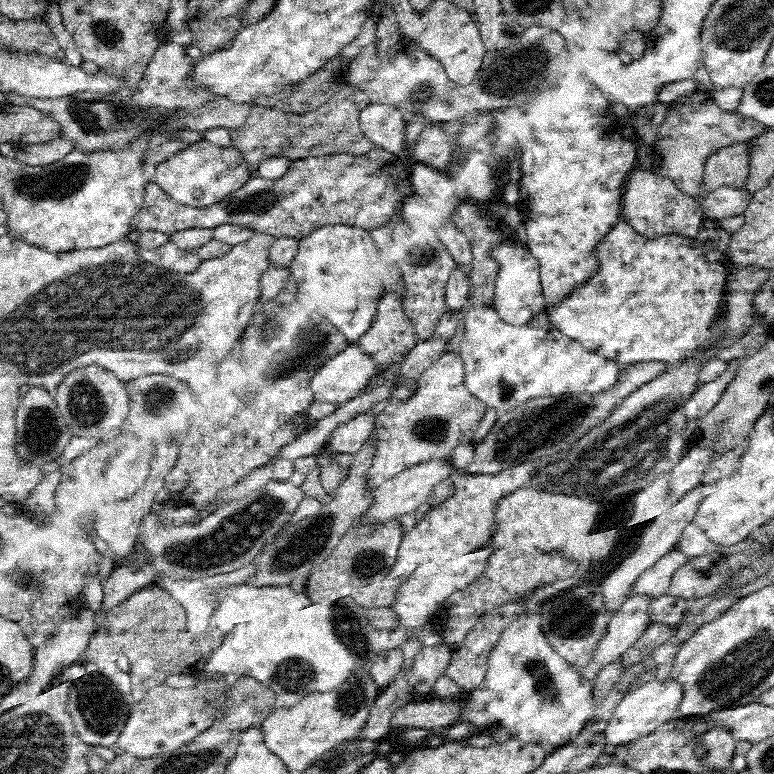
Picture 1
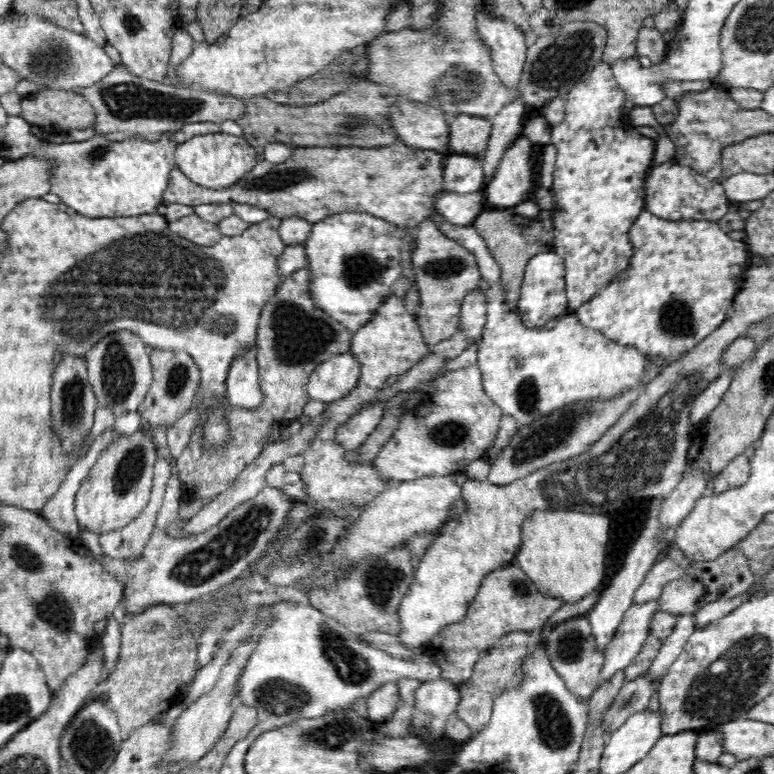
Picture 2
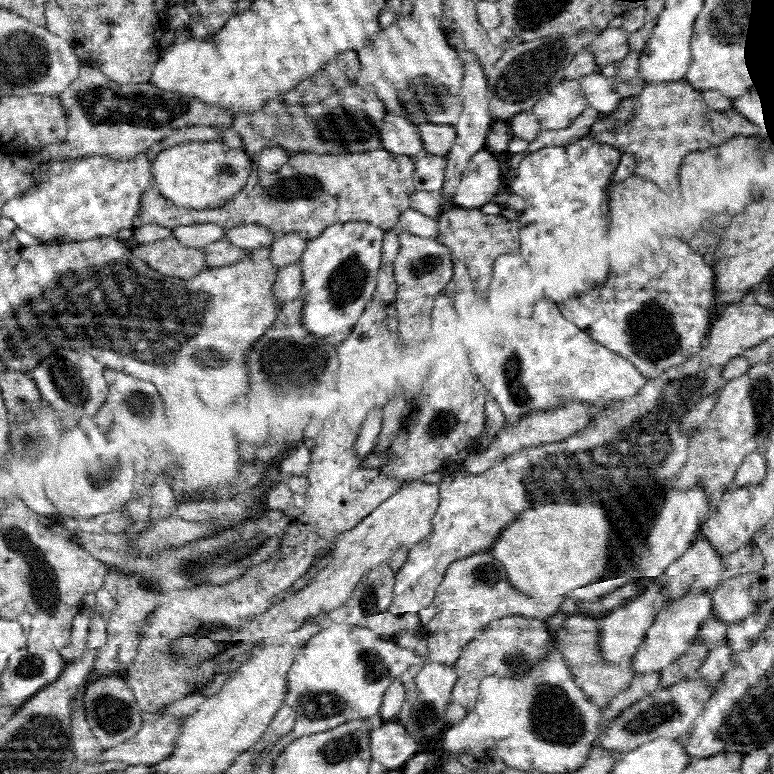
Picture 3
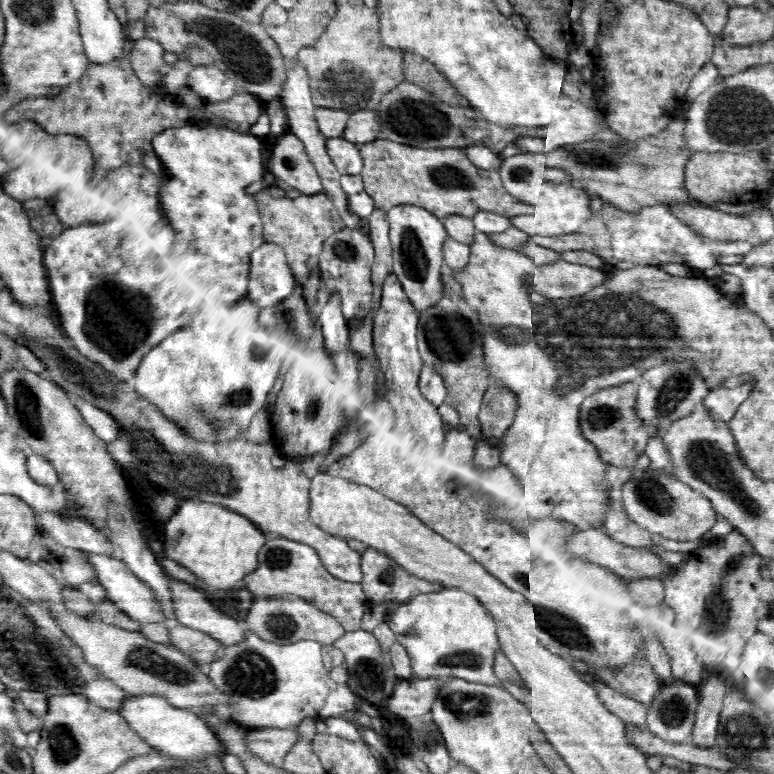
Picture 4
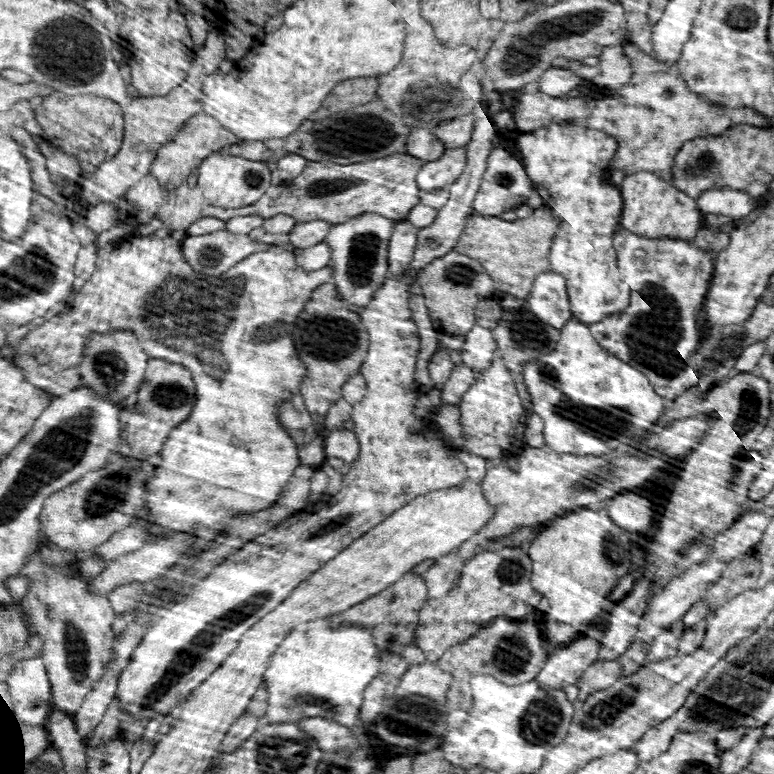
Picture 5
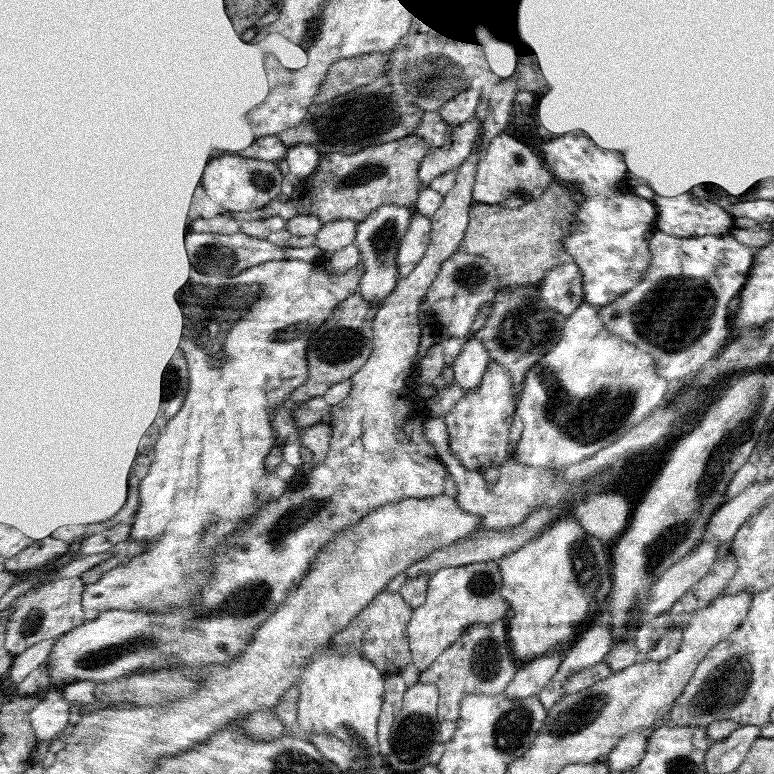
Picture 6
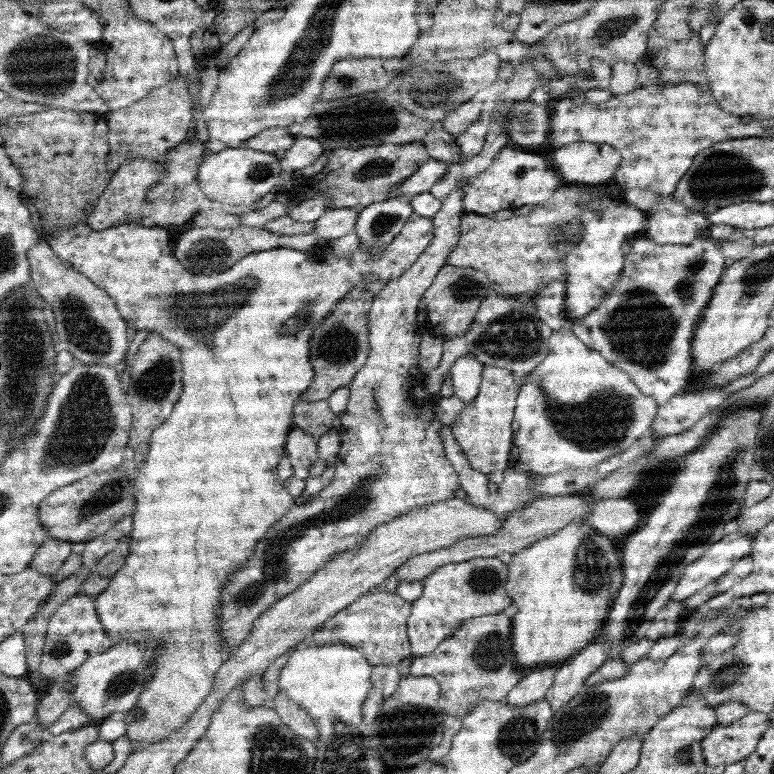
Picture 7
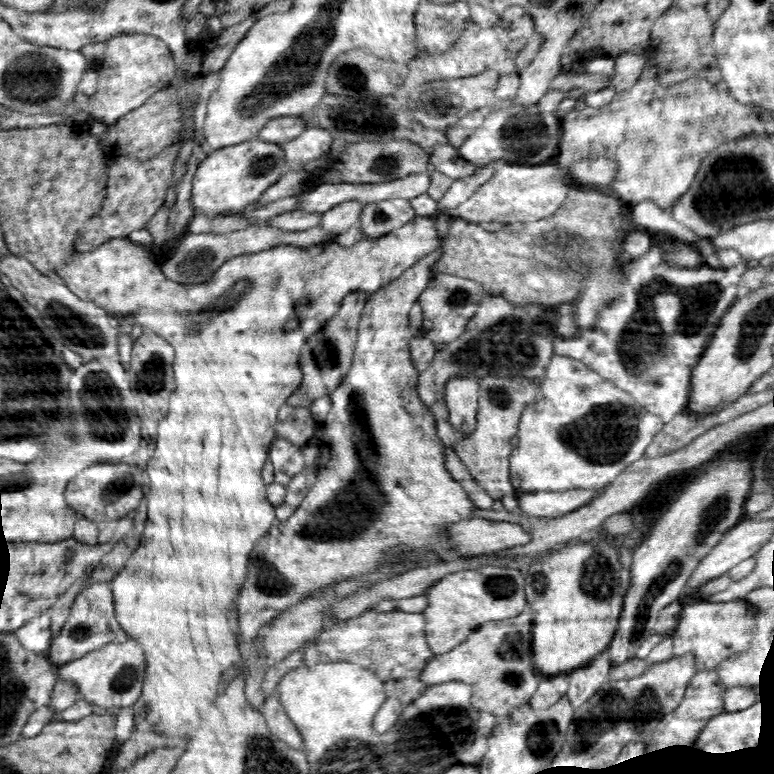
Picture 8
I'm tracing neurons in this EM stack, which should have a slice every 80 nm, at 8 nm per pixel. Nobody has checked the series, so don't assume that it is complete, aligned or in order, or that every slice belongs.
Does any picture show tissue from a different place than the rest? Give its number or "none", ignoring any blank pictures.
none

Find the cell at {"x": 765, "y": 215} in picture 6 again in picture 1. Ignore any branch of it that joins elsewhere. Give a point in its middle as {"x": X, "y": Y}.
{"x": 723, "y": 203}

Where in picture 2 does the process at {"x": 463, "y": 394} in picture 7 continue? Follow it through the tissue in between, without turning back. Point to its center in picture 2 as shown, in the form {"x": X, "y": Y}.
{"x": 472, "y": 322}

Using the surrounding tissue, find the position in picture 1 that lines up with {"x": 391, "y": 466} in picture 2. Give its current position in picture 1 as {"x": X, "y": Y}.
{"x": 388, "y": 462}

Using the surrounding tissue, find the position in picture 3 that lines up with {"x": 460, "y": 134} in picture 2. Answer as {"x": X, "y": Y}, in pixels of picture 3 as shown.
{"x": 428, "y": 141}

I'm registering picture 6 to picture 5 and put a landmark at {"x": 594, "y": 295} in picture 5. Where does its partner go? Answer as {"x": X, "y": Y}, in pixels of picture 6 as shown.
{"x": 608, "y": 275}

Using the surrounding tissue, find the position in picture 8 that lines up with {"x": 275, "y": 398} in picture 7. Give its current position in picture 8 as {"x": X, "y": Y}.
{"x": 258, "y": 403}

